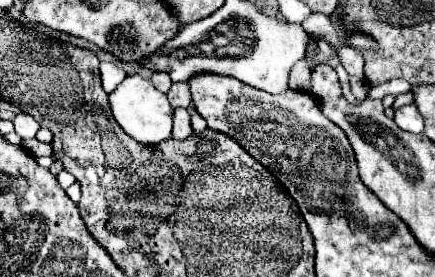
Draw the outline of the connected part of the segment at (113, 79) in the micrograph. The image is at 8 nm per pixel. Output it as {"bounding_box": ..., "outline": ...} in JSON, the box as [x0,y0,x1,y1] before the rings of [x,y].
{"bounding_box":[101,61,127,93],"outline":[[[109,61],[101,63],[101,83],[103,83],[105,93],[111,93],[125,77],[127,77],[127,73],[123,69],[115,67],[113,63],[109,63]]]}

